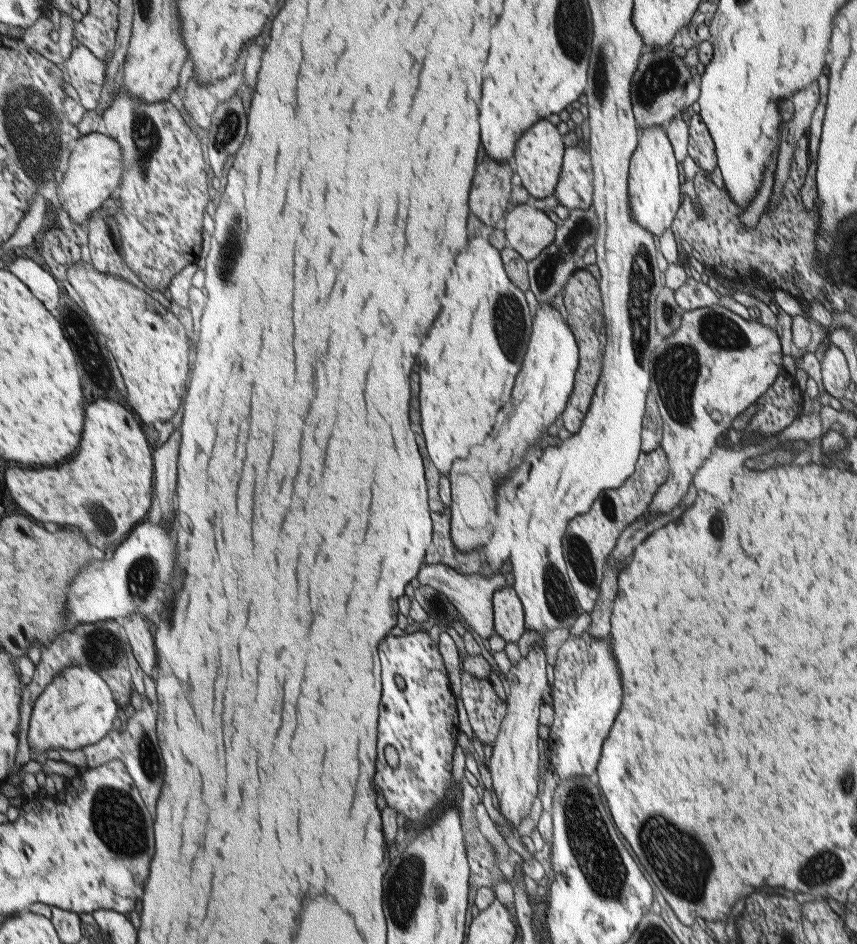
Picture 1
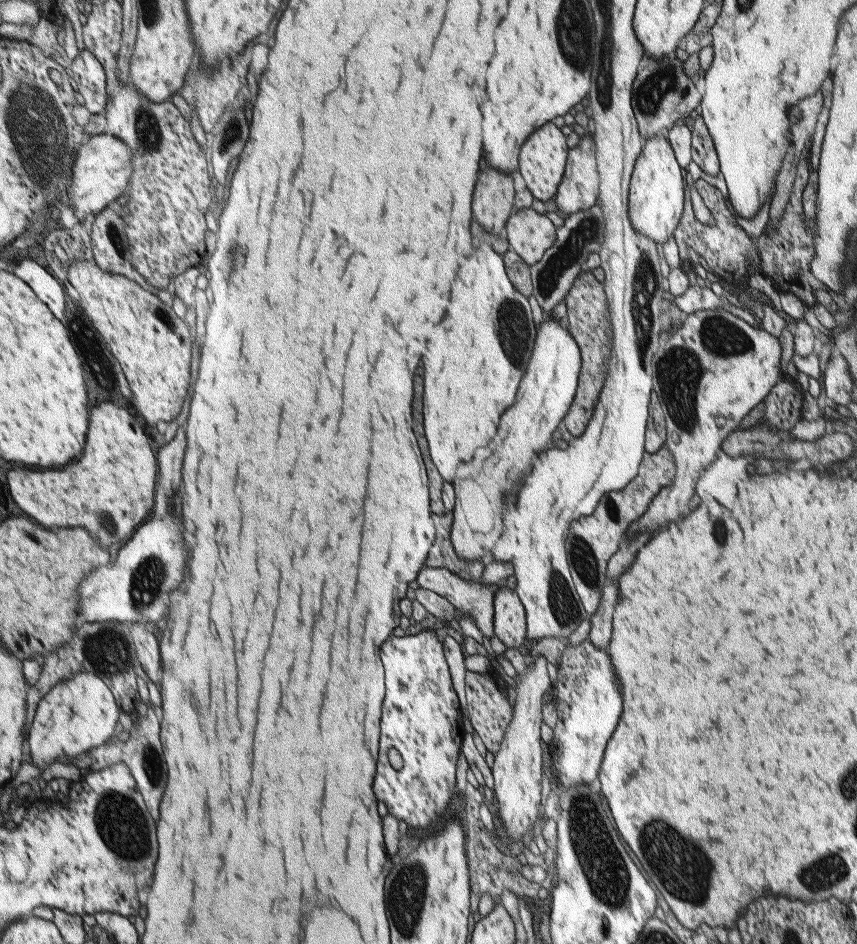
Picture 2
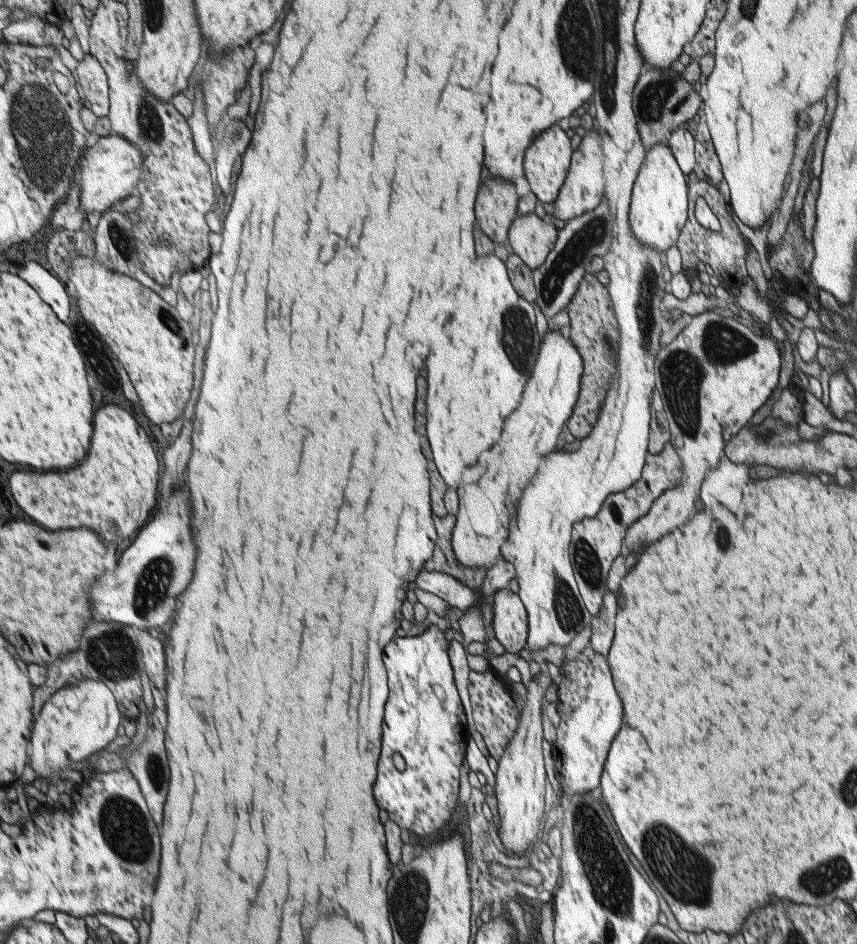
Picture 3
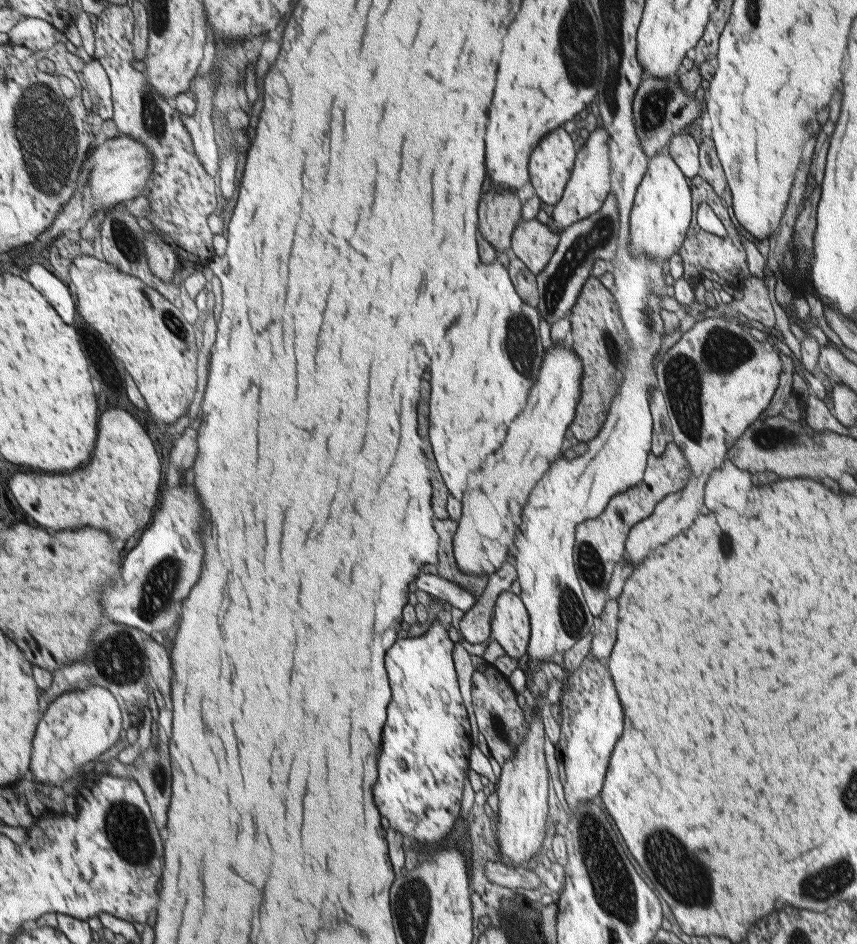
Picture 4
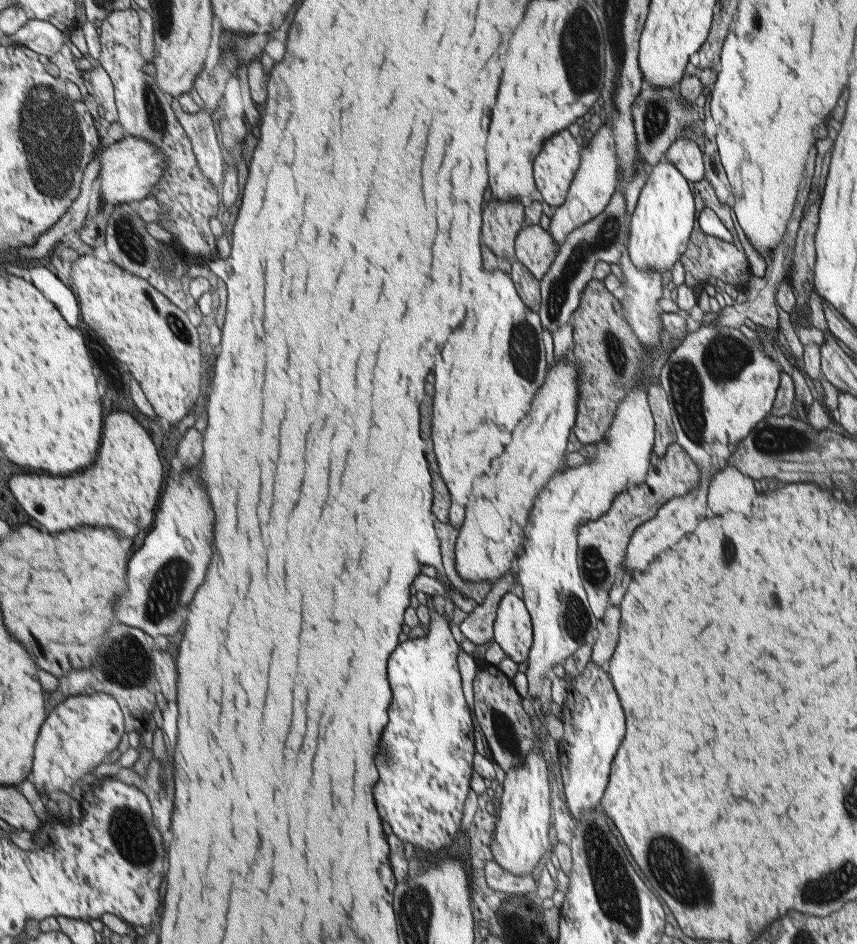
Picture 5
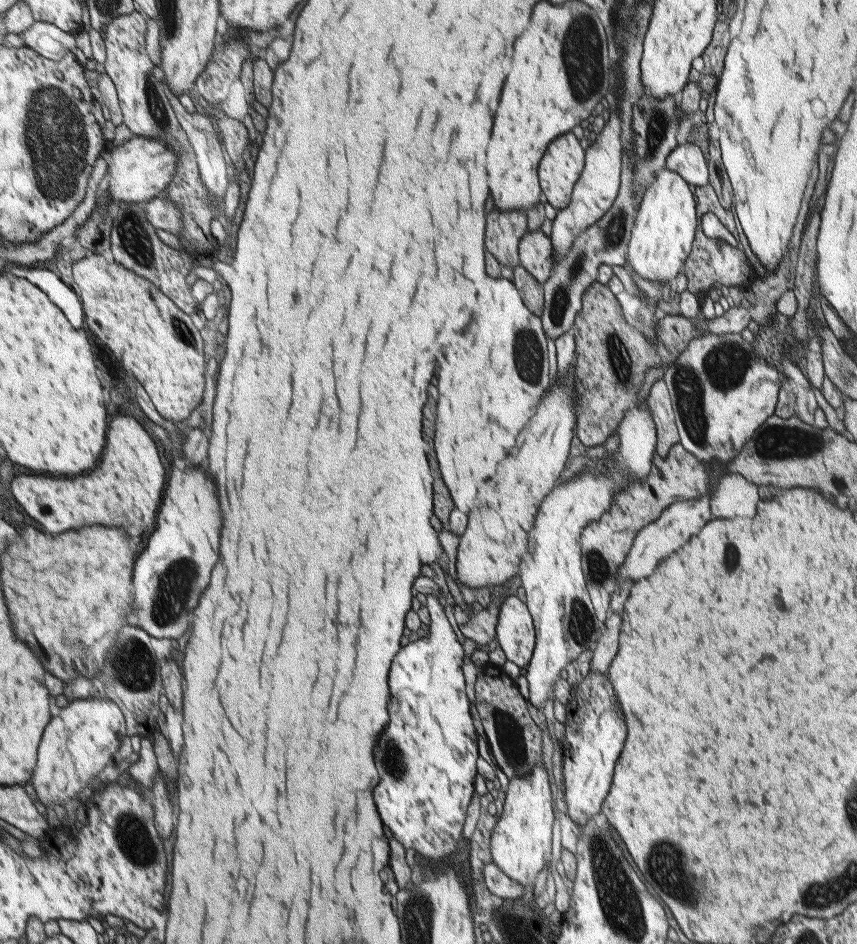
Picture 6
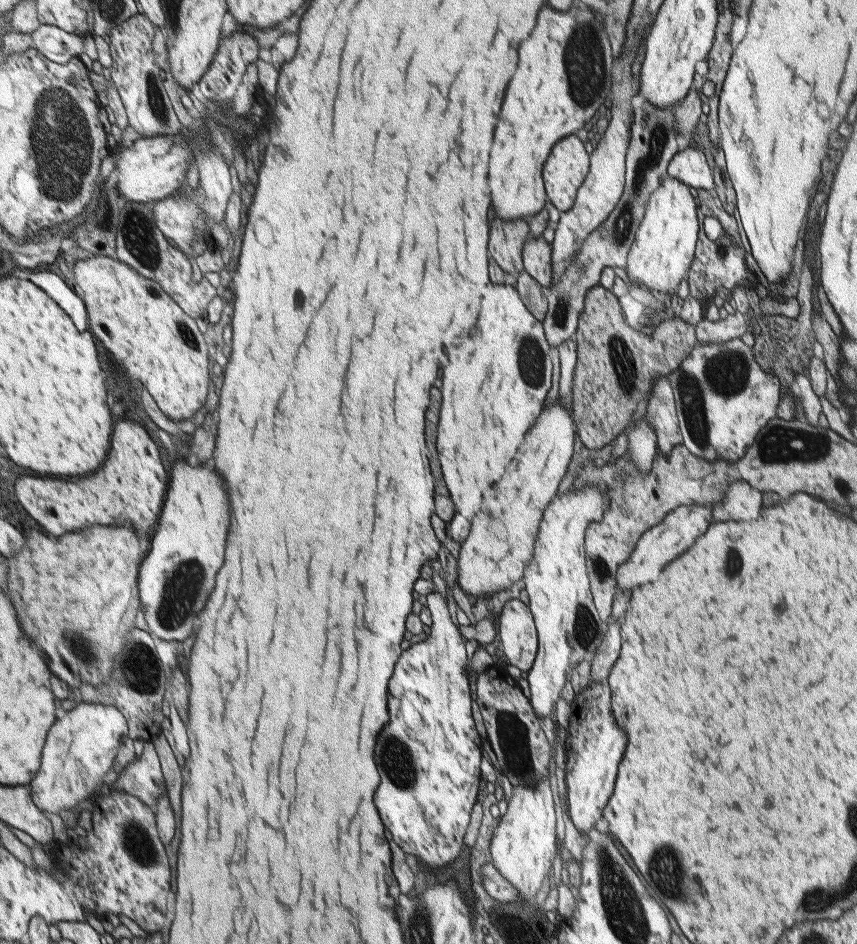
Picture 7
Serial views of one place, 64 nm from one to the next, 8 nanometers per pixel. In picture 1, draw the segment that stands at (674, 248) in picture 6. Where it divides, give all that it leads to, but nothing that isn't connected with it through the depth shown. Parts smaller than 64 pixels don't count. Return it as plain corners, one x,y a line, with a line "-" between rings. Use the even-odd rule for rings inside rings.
662,126
639,129
639,141
629,164
628,192
632,219
656,238
663,236
674,222
680,208
680,176
678,162

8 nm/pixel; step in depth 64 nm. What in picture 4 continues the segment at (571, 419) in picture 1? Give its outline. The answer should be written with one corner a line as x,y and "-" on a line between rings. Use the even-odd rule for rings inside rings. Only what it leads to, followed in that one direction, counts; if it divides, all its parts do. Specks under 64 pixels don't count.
589,276
568,317
571,322
569,344
583,362
581,397
576,408
576,418
570,428
579,442
587,442
600,434
611,402
624,380
629,336
617,300
614,300
614,296
608,292
599,277

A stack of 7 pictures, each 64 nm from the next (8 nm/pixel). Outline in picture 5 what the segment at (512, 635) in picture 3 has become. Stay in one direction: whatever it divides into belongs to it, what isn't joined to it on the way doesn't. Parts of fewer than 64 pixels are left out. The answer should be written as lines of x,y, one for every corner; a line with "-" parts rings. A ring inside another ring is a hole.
507,592
499,602
493,626
493,640
517,664
530,657
534,641
534,626
524,603

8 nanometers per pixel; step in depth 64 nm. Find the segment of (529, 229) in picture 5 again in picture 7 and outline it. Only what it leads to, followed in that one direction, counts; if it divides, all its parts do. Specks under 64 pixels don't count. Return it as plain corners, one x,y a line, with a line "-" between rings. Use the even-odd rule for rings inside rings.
544,237
527,240
522,251
525,271
546,289
552,282
553,266
550,266
550,244

